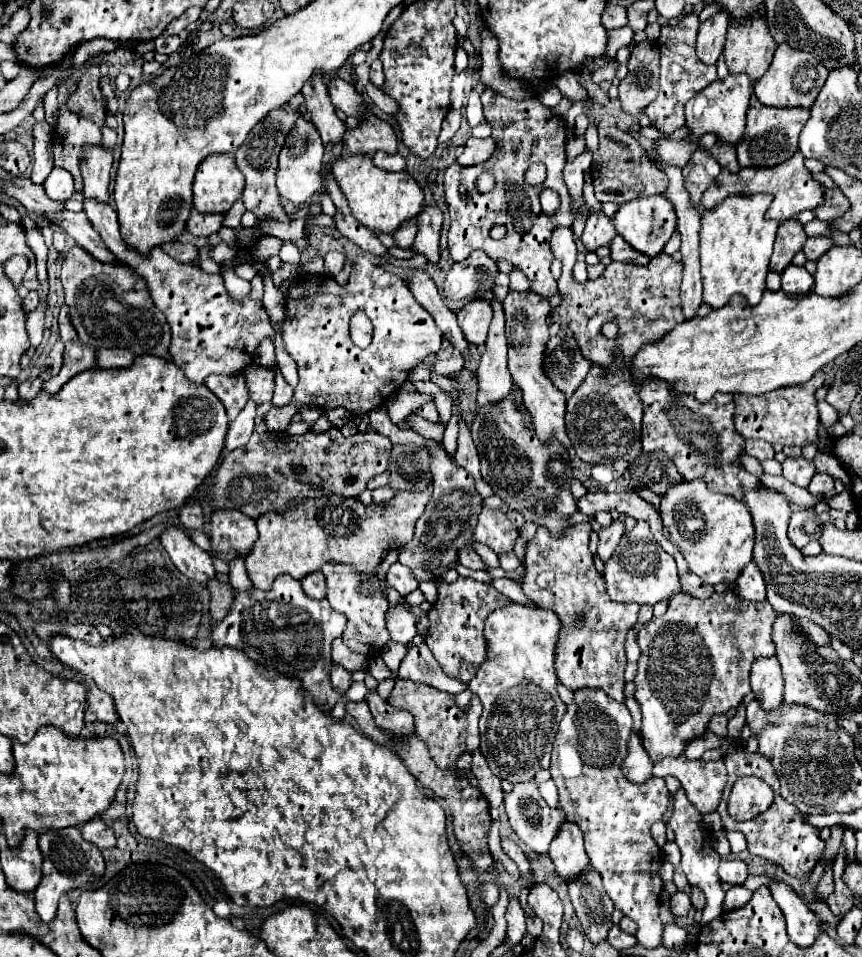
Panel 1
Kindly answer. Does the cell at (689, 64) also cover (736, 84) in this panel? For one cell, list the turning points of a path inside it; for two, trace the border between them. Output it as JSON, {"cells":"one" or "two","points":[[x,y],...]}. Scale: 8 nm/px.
{"cells":"two","points":[[685,124],[685,106],[688,104],[688,101],[691,101],[702,89],[712,84],[717,78]]}

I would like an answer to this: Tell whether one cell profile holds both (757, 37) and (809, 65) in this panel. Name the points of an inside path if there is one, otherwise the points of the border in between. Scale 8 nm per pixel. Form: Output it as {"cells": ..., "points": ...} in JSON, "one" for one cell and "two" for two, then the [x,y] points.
{"cells":"two","points":[[753,82],[759,80],[768,70],[774,58],[777,44]]}

